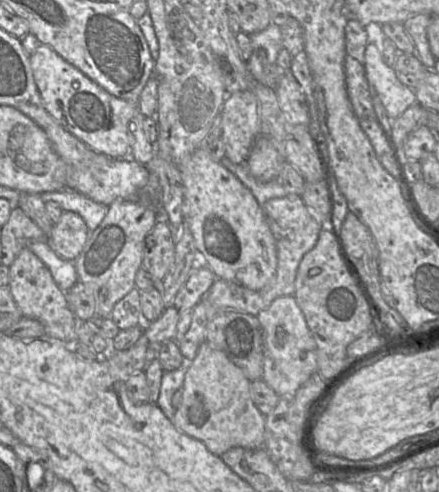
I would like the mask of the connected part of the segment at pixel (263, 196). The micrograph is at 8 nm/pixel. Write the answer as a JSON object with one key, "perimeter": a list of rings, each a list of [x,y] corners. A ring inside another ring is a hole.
{"perimeter":[[[223,156],[221,164],[234,174],[253,194],[258,204],[263,205],[270,199],[282,198],[288,195],[287,191],[278,181],[260,182],[247,170],[245,164],[234,164]]]}

